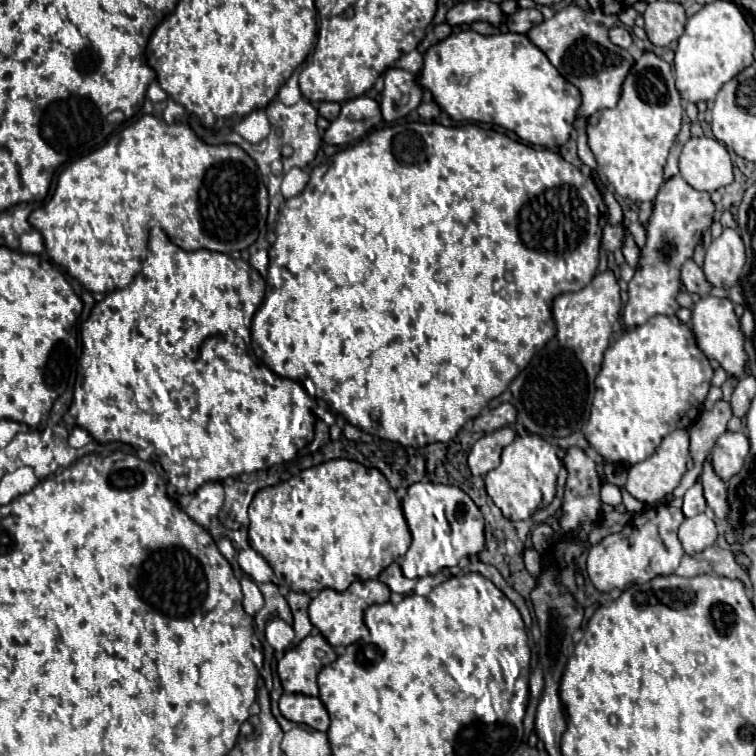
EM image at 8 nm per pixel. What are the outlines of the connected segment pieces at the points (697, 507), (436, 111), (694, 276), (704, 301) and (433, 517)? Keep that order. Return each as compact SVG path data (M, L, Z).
M696 482L686 494L684 494L684 504L682 504L682 512L684 516L696 516L700 512L706 510L706 500L702 496L702 486L700 482Z
M433 100L431 102L422 102L417 108L418 115L427 121L436 119L441 112L441 108Z
M688 258L686 262L684 262L684 266L682 266L682 270L680 270L680 280L684 282L684 286L686 286L686 290L690 292L690 294L700 294L700 296L704 296L704 294L708 294L710 292L710 284L708 284L708 280L706 280L706 276L704 276L704 272L702 272L702 268L692 260L692 258Z
M706 296L700 298L692 308L692 332L696 336L698 348L708 356L720 362L730 378L738 378L744 372L748 354L744 352L744 334L740 330L740 318L734 314L734 306L728 298Z
M432 482L412 484L402 500L402 510L412 532L406 562L402 558L402 572L406 578L432 576L442 568L452 568L462 558L484 550L484 518L470 496L456 486Z

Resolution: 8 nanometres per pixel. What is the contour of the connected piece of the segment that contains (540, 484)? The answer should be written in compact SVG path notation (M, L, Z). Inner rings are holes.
M528 434L528 436L518 436L510 446L506 446L502 450L502 462L498 468L490 470L484 478L486 482L486 492L488 496L494 500L494 504L502 510L502 514L508 518L508 520L528 520L538 508L542 506L548 506L552 500L554 500L554 494L556 494L556 476L560 472L560 460L556 456L558 448L548 444L544 438L536 436L536 434Z

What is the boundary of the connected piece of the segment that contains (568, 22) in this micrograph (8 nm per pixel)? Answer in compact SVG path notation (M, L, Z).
M570 4L570 6L562 8L560 12L556 12L552 20L544 20L542 24L528 30L528 38L548 56L548 60L554 64L554 68L570 84L574 84L582 94L582 104L580 104L580 108L576 112L576 120L572 124L578 134L578 138L576 138L578 156L590 170L594 170L600 176L602 182L604 182L604 176L602 176L602 172L598 172L598 162L586 144L584 132L586 132L586 120L594 112L616 106L618 96L620 96L620 82L624 82L624 74L628 74L628 70L632 68L632 62L634 62L634 58L624 48L612 44L608 38L608 30L616 22L618 22L618 16L606 14L602 8L582 10L580 6Z

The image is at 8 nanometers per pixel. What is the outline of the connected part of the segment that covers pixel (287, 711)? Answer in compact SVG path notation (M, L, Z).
M282 694L280 712L286 720L296 724L306 724L318 732L326 732L330 726L328 712L320 702L320 698L304 694Z

